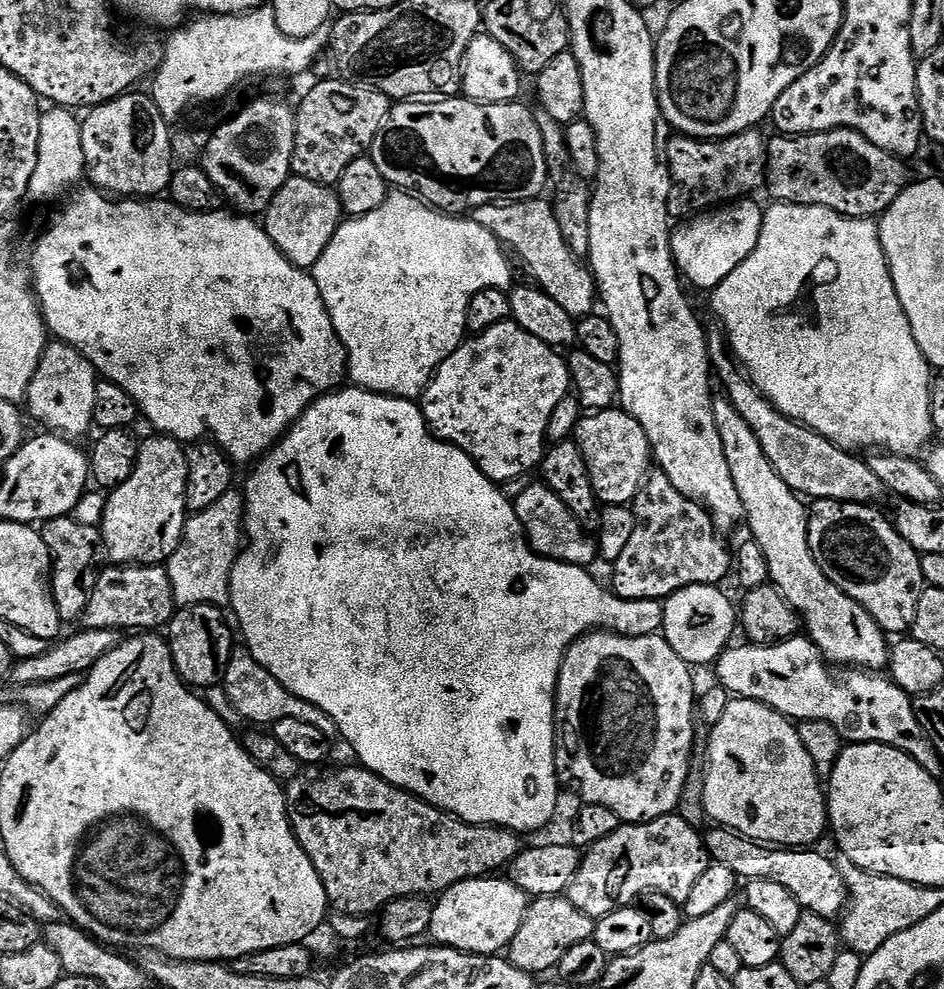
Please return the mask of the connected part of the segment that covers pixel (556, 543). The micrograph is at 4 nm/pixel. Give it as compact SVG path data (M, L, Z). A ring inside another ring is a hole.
M543 482L532 484L513 504L524 533L528 535L528 543L540 556L579 568L588 568L598 560L597 541L580 525L578 518L566 510L562 498L558 498L558 494L554 494L554 490L550 490Z

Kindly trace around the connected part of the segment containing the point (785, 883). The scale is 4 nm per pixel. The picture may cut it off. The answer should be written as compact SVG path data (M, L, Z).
M712 826L703 833L703 837L708 855L715 863L730 866L736 877L744 882L750 880L778 882L778 886L790 890L790 894L798 898L803 911L813 912L822 918L835 921L849 907L847 886L836 869L835 859L827 860L822 853L812 852L816 850L765 846L759 844L757 840L738 834L733 828Z

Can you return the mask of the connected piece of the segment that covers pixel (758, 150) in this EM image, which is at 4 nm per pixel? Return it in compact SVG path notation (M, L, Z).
M760 130L740 132L725 140L698 140L679 134L673 137L666 147L670 178L668 214L673 221L683 222L701 212L727 206L765 187L768 145Z

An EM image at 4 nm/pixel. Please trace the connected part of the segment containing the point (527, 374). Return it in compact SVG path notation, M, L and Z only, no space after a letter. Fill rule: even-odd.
M509 318L490 330L475 333L442 362L442 366L432 375L428 389L422 397L424 421L447 444L462 449L470 459L496 484L503 486L508 480L519 475L535 473L544 460L548 423L554 406L569 395L570 377L568 361L557 349L546 342L538 342L534 334L526 334L522 326Z

